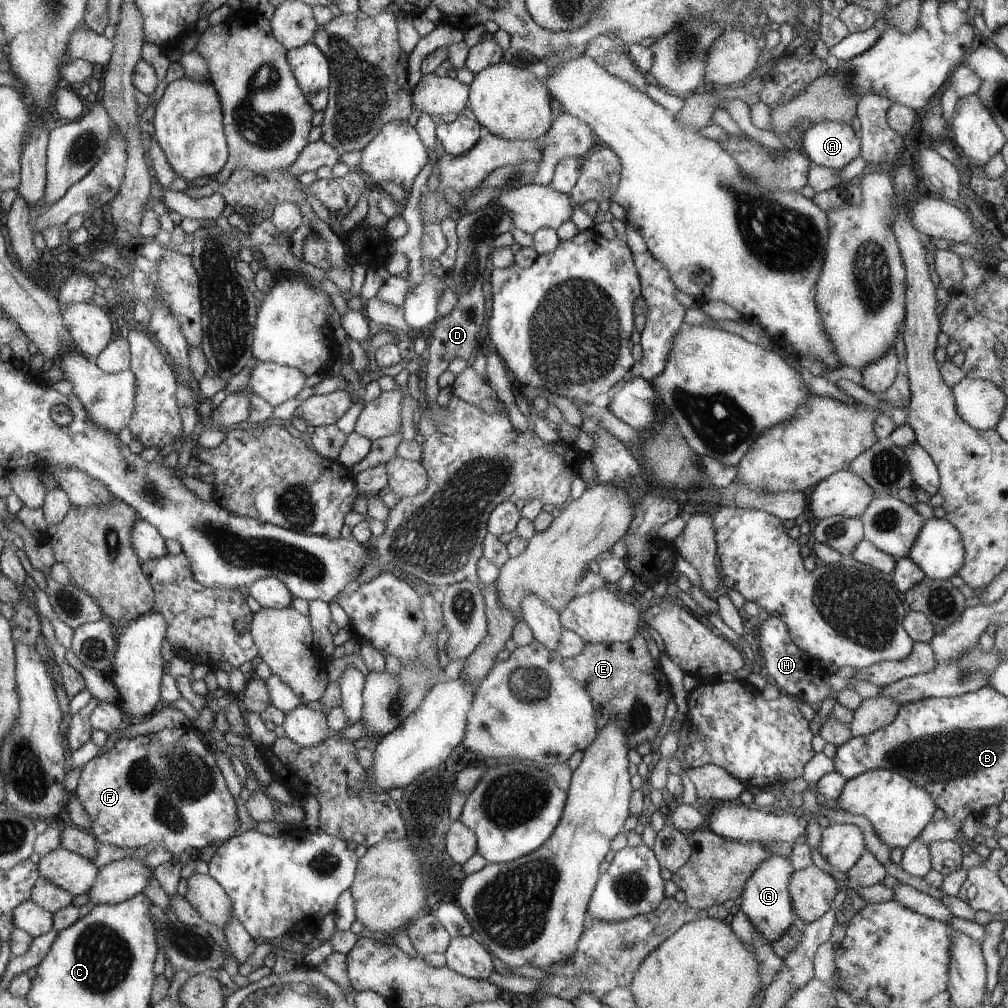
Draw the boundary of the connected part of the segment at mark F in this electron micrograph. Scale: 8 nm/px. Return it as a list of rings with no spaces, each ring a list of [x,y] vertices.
[[[191,725],[134,738],[118,738],[104,754],[81,768],[82,774],[74,794],[89,817],[86,831],[98,843],[112,844],[122,849],[138,849],[162,842],[173,856],[179,856],[186,848],[196,848],[197,851],[203,847],[218,849],[222,844],[220,842],[232,839],[240,826],[234,798],[226,788],[216,758]]]

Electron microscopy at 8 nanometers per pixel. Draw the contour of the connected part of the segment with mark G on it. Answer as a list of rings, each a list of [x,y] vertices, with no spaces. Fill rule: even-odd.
[[[770,853],[756,868],[742,891],[741,911],[748,916],[756,930],[768,940],[769,944],[778,941],[795,924],[794,902],[789,889],[795,872],[789,858]]]

